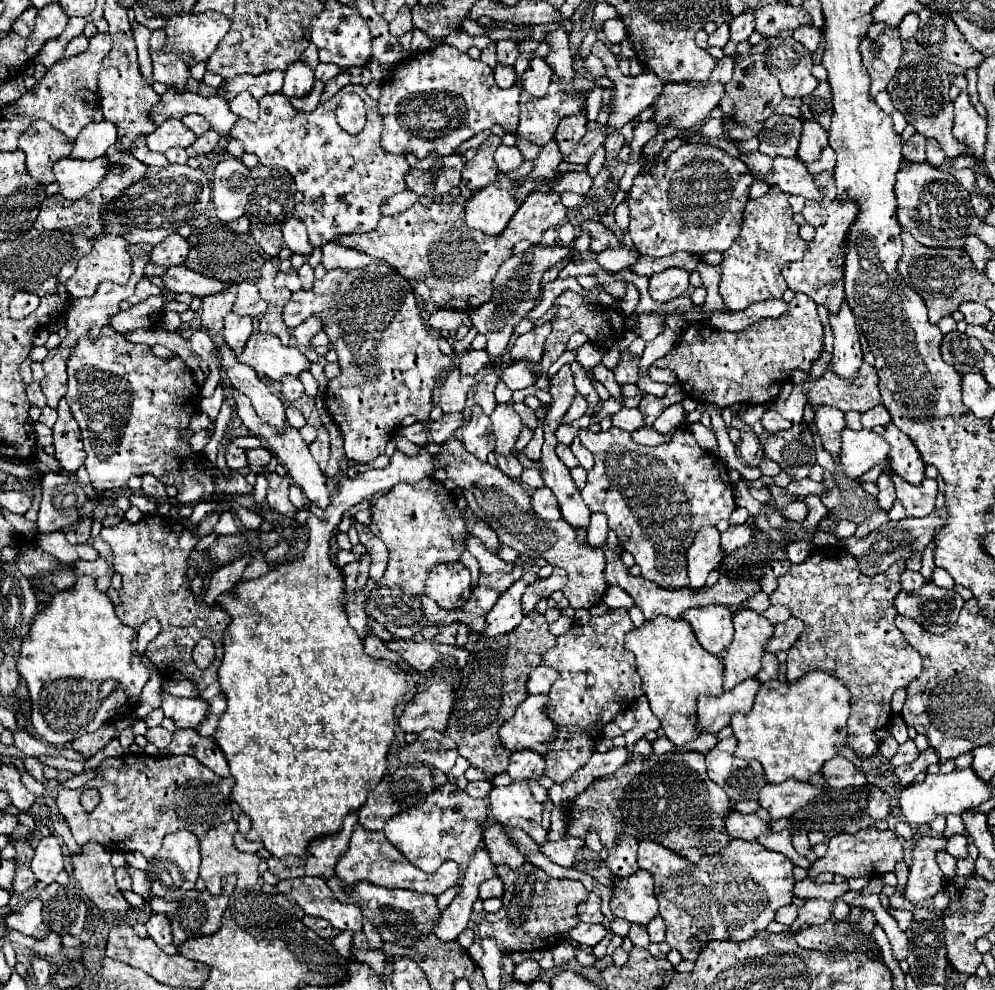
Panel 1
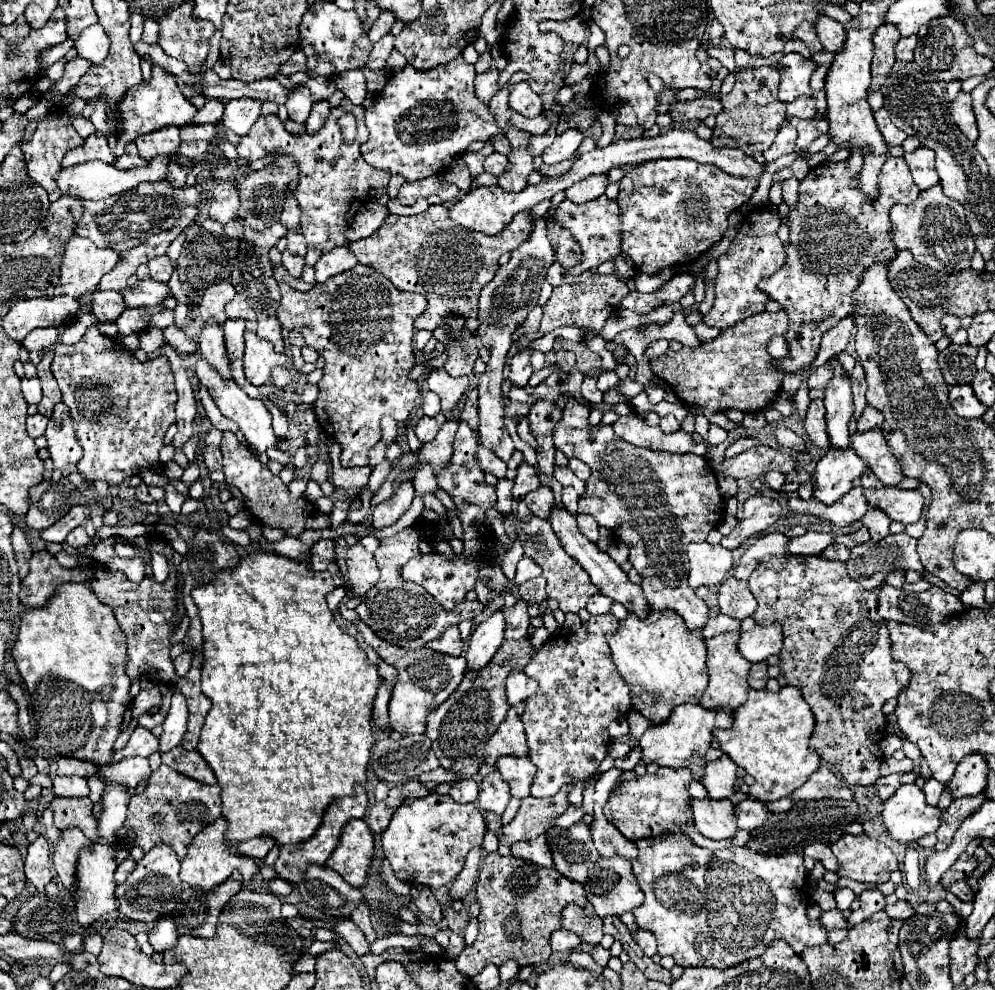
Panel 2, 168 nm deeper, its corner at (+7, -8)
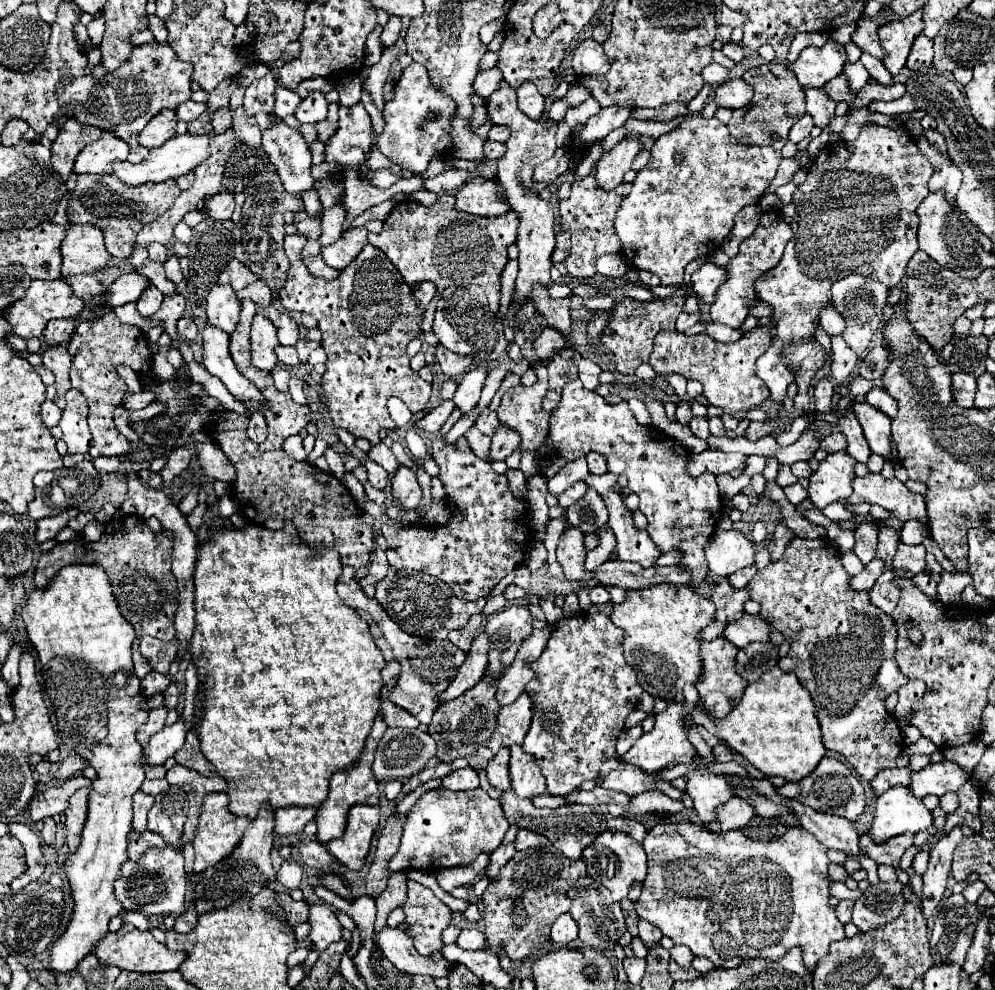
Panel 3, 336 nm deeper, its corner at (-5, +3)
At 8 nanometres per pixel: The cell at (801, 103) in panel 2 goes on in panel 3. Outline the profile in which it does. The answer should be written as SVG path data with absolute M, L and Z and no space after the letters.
M840 74L840 76L832 78L832 80L824 86L824 90L828 92L830 100L834 100L836 103L847 102L850 105L855 98L855 94L850 90L848 80L846 80L846 76L844 76L844 74Z

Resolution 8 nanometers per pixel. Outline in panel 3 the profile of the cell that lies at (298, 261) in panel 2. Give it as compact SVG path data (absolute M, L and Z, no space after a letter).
M302 210L302 212L294 214L294 224L296 224L298 232L304 234L308 240L318 240L320 238L320 232L322 232L320 216L310 216L306 210Z

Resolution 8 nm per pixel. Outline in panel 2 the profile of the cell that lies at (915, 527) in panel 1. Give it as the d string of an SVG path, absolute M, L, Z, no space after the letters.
M902 531L902 533L896 533L896 535L888 535L884 537L882 541L874 541L870 539L868 543L862 543L862 545L856 545L850 549L850 559L848 559L848 573L852 575L852 579L856 583L860 583L864 589L874 589L878 585L884 583L884 579L894 571L894 569L902 569L902 571L916 571L920 575L926 573L924 565L920 563L920 557L916 553L916 545L908 545L914 543L914 539L908 539L908 533Z

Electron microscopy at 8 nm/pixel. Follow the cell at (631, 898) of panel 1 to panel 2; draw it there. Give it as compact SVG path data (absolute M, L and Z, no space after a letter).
M612 857L612 859L598 859L598 863L592 867L588 881L584 883L586 889L586 897L588 901L594 905L596 915L606 917L606 915L614 915L620 917L628 911L634 911L636 907L640 907L644 903L644 893L636 881L636 875L632 873L632 865L630 861L622 859L622 857Z

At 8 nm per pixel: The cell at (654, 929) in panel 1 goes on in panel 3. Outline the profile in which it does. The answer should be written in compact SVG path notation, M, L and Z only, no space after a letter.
M640 920L640 922L638 922L638 936L640 936L640 940L644 942L644 946L646 946L648 950L650 950L654 944L658 944L660 938L662 938L660 930L658 930L656 926L648 924L646 920Z

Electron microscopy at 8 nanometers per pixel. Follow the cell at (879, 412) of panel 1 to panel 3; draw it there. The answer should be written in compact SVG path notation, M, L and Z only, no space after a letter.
M872 388L868 394L866 394L866 402L878 410L882 410L886 416L894 418L896 412L898 412L898 406L896 406L896 400L884 390L884 388Z

